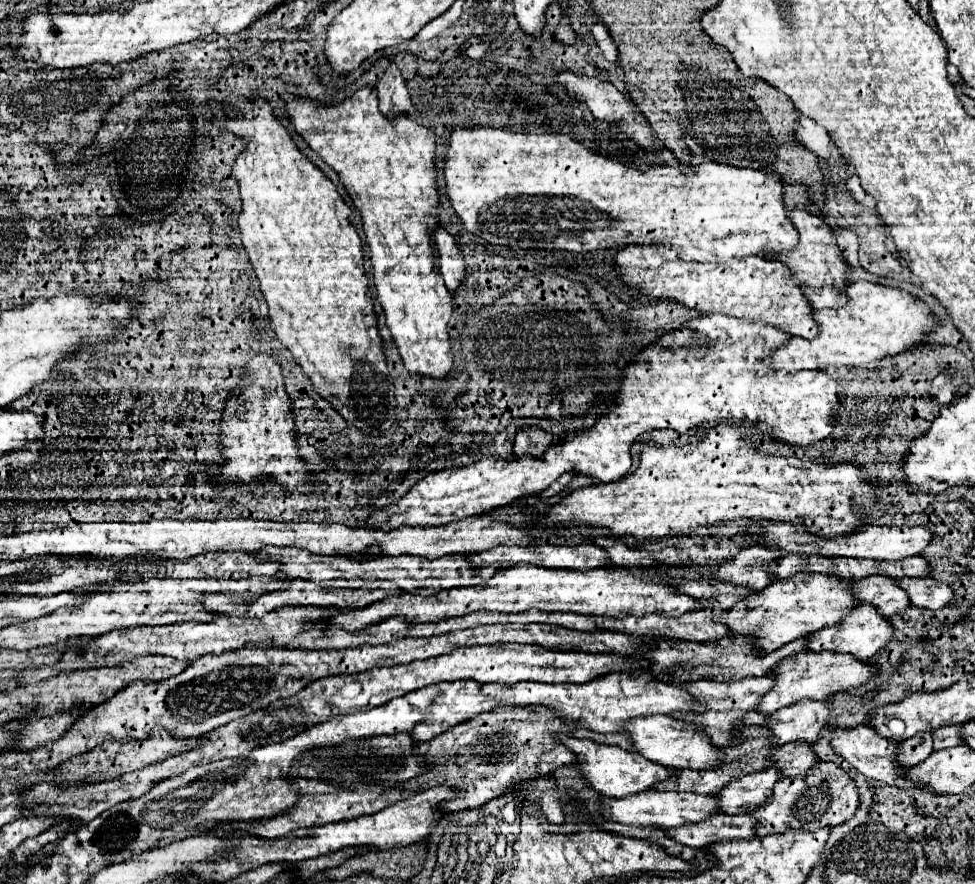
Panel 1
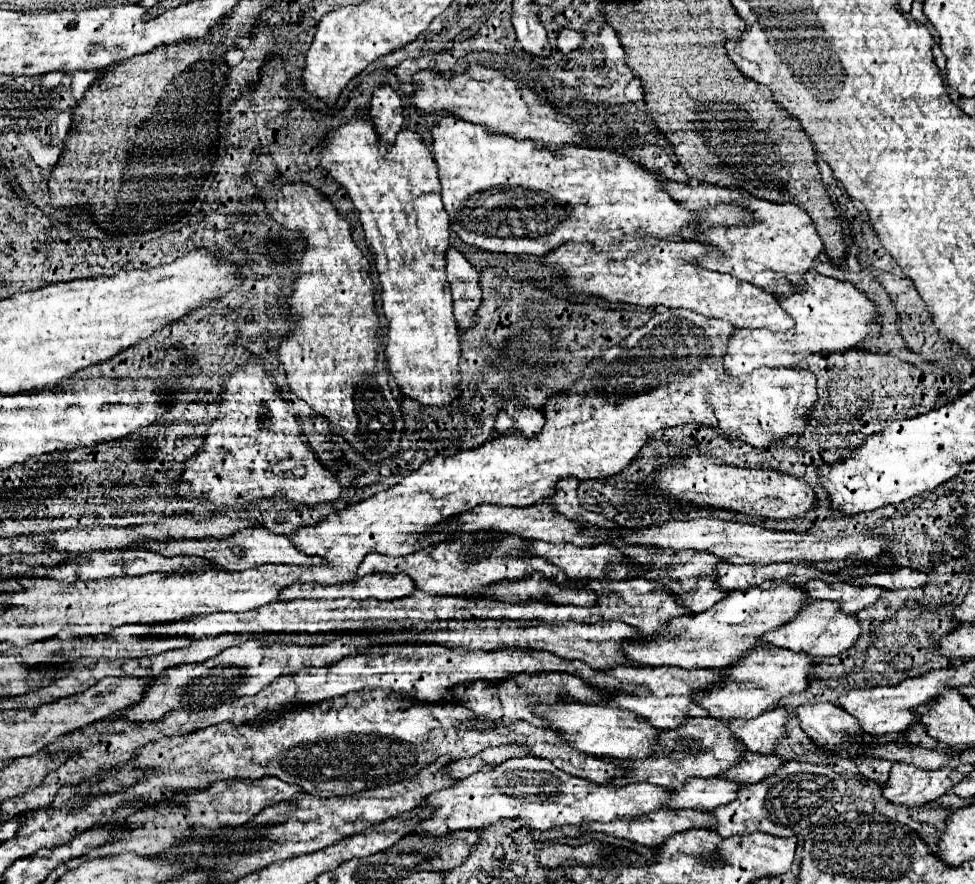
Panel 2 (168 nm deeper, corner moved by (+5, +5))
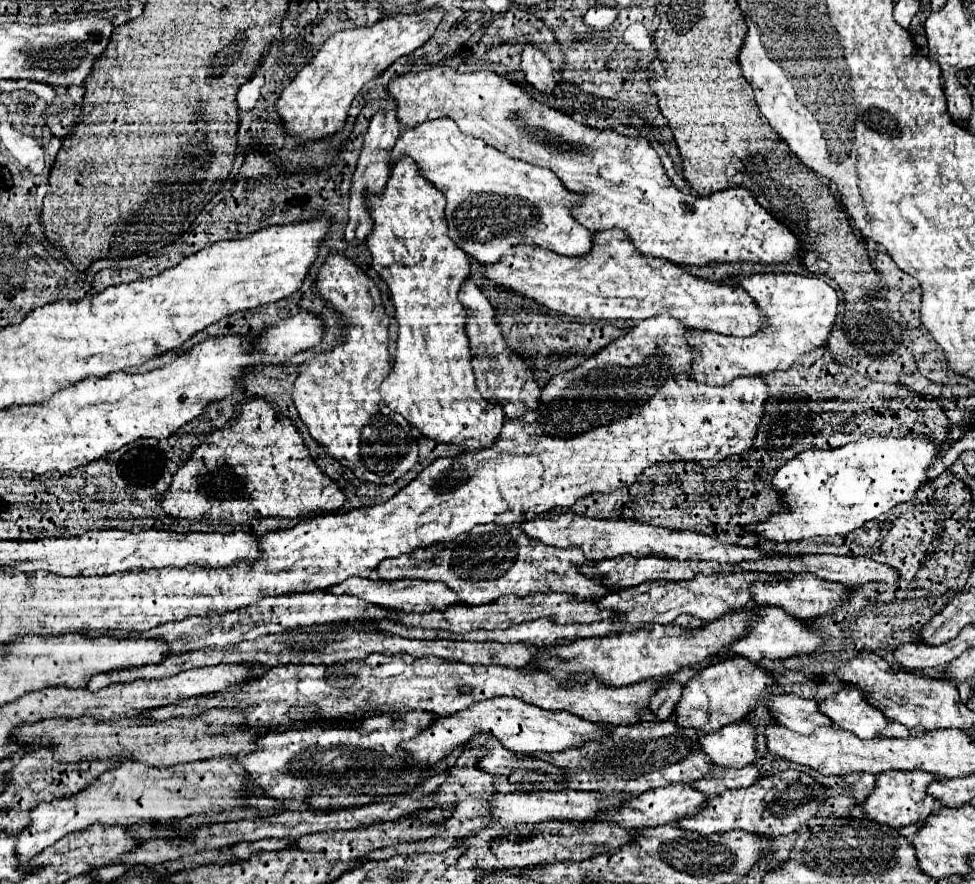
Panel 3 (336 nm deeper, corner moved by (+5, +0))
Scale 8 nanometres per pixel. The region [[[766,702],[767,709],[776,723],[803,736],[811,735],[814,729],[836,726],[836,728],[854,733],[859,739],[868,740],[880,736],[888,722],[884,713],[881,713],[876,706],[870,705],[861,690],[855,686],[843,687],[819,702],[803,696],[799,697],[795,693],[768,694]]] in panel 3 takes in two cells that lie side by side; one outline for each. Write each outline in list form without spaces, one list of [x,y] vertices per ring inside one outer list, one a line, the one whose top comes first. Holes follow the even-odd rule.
[[[855,686],[839,689],[827,699],[818,702],[821,713],[834,721],[836,728],[850,731],[859,739],[880,736],[888,718],[876,706],[870,705],[861,690]]]
[[[772,693],[767,695],[766,702],[776,723],[803,736],[811,735],[814,729],[834,726],[834,721],[820,712],[818,702],[810,698],[795,693]]]

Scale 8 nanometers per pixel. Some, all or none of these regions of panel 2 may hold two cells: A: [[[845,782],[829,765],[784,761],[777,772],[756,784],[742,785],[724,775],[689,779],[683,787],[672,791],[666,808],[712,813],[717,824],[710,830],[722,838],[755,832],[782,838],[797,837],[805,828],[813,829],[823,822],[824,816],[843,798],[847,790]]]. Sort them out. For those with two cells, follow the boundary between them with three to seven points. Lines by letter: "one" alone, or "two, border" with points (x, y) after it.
A: two, border (742, 785), (734, 799), (729, 803), (718, 806), (711, 812)

